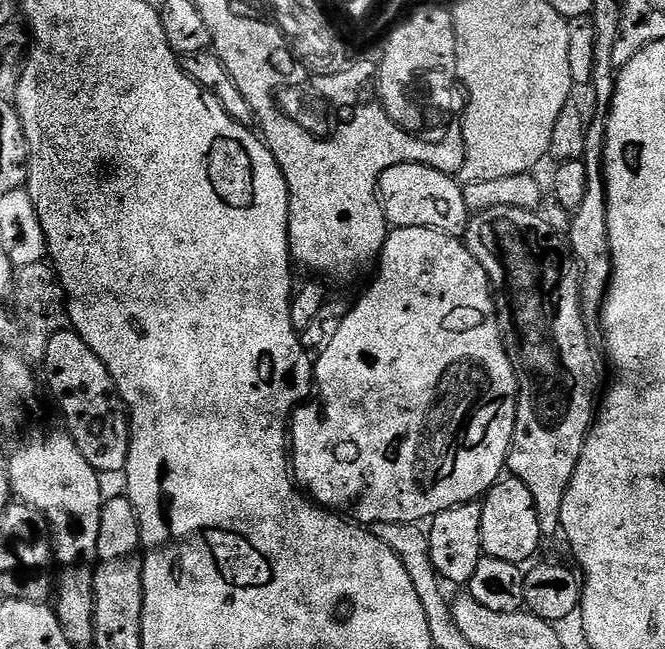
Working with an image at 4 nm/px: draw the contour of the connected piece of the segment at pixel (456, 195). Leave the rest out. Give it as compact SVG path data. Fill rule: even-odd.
M412 161L388 167L378 181L378 195L385 220L395 228L434 228L456 239L463 239L471 220L463 187L451 176L426 164Z

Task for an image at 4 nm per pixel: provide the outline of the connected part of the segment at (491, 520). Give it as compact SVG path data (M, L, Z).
M501 478L489 488L482 500L482 534L480 546L485 556L502 558L502 562L523 565L536 552L542 541L538 514L530 490L521 480Z

